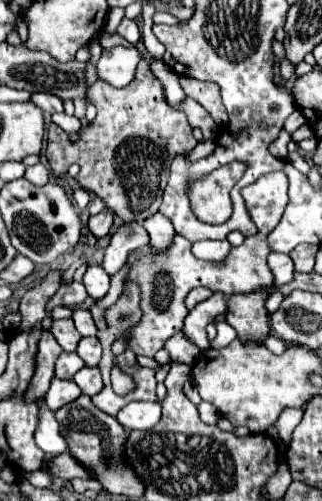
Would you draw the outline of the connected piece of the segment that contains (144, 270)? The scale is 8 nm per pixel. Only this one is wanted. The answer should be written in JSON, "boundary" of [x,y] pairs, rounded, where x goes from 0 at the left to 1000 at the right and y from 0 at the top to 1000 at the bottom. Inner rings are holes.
{"boundary":[[[817,467],[761,475],[761,483],[711,503],[711,511],[686,523],[637,523],[612,519],[593,507],[593,483],[568,471],[537,475],[537,487],[512,499],[481,499],[469,487],[425,495],[425,503],[401,507],[401,543],[388,555],[388,567],[425,567],[438,575],[438,639],[401,655],[394,663],[376,663],[363,679],[351,683],[351,703],[376,707],[388,699],[413,699],[419,707],[475,715],[488,699],[506,695],[506,687],[568,655],[568,639],[581,631],[575,615],[575,591],[587,579],[612,571],[655,575],[661,583],[686,583],[699,591],[742,587],[742,583],[792,583],[811,575],[835,575],[848,567],[848,547],[829,531],[829,507],[835,491],[823,483]]]}

